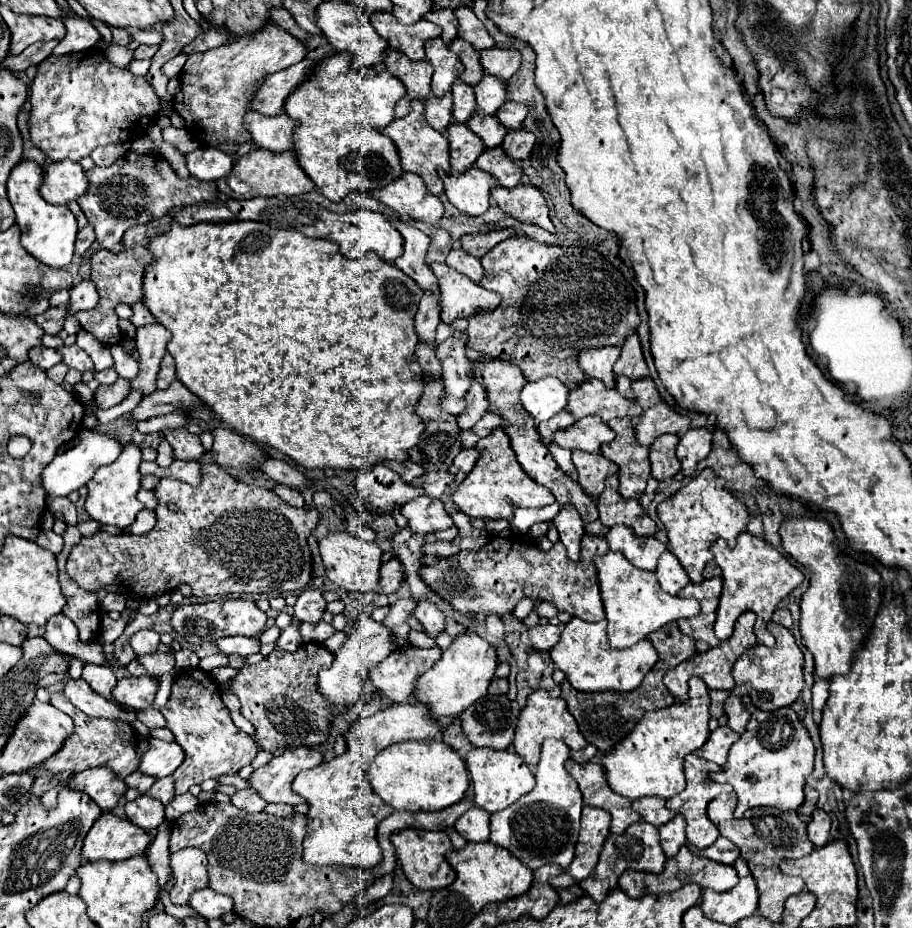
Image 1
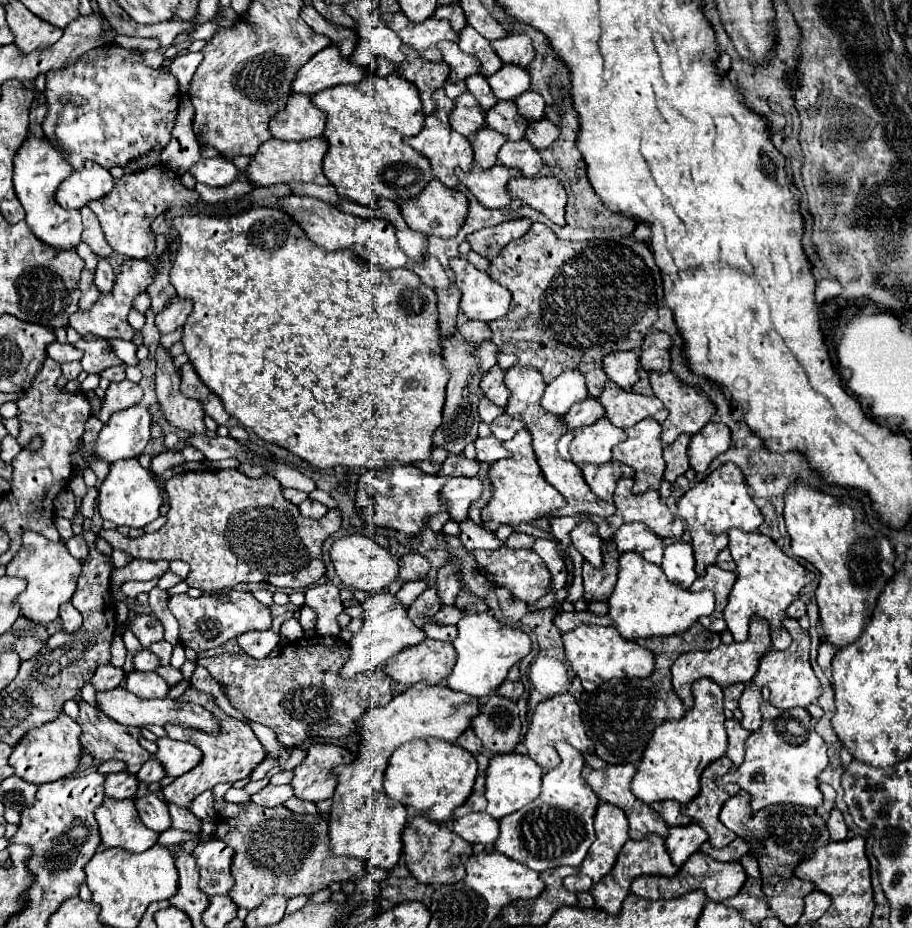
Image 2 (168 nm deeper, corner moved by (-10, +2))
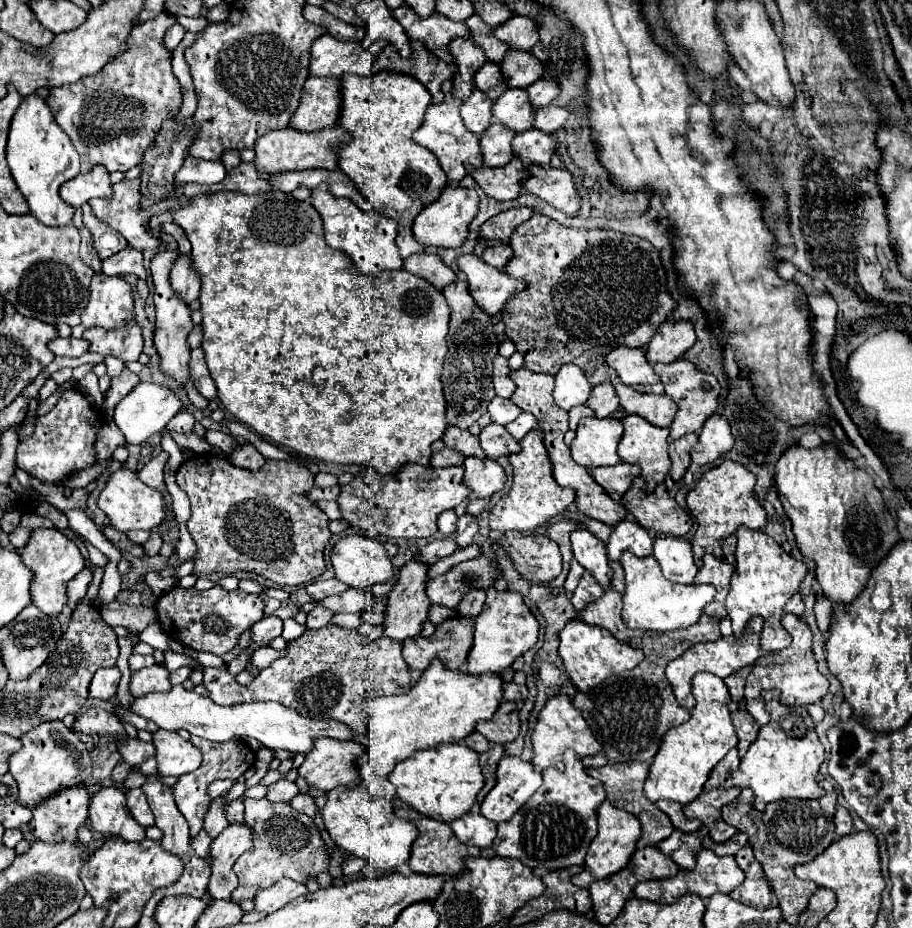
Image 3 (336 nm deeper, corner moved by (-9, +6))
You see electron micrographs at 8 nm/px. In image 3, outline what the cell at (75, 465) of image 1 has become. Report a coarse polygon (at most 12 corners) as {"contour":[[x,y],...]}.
{"contour":[[139,381],[115,407],[127,445],[163,431],[181,401]]}

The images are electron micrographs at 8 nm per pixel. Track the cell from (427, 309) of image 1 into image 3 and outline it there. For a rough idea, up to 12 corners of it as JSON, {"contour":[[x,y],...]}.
{"contour":[[397,71],[339,81],[337,165],[399,223],[447,185],[411,139],[431,95]]}

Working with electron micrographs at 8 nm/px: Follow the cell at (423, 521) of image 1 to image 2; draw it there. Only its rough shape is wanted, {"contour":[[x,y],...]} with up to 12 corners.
{"contour":[[452,477],[442,489],[450,517],[466,521],[482,495],[480,477]]}

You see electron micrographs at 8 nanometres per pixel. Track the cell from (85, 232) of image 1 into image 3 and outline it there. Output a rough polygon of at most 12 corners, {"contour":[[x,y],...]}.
{"contour":[[85,203],[83,225],[99,259],[127,247],[125,237],[93,215]]}

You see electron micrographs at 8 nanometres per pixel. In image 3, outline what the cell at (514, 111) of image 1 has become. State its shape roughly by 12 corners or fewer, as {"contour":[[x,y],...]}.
{"contour":[[539,79],[527,89],[533,107],[557,97],[553,83]]}

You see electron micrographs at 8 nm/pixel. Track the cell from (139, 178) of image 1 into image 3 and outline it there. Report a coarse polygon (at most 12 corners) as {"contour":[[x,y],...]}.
{"contour":[[141,179],[113,185],[113,197],[91,199],[93,213],[137,251],[155,251],[153,215],[179,207],[173,195],[141,207]]}

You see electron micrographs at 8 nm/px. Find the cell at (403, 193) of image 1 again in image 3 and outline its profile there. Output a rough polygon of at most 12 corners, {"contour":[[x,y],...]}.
{"contour":[[447,185],[421,209],[421,245],[461,247],[477,215],[475,189]]}

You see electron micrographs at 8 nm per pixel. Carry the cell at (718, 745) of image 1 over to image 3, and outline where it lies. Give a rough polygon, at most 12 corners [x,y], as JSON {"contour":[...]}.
{"contour":[[745,709],[731,713],[739,757],[757,737],[759,725]]}

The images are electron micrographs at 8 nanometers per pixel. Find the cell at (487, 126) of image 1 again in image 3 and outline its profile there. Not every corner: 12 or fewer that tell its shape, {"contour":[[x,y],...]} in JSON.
{"contour":[[507,89],[493,103],[493,121],[515,133],[533,123],[527,91]]}

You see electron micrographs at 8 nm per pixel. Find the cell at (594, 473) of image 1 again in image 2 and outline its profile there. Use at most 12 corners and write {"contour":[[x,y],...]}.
{"contour":[[620,461],[582,465],[590,489],[612,501],[616,481],[634,477]]}

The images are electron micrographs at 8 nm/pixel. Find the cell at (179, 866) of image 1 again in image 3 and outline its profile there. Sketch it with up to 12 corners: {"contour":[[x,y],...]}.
{"contour":[[233,823],[209,845],[213,899],[237,887],[233,863],[251,847],[251,829]]}

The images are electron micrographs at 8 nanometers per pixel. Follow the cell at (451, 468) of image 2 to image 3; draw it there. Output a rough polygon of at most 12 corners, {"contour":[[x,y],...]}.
{"contour":[[447,427],[445,447],[485,459],[479,439],[467,429]]}

